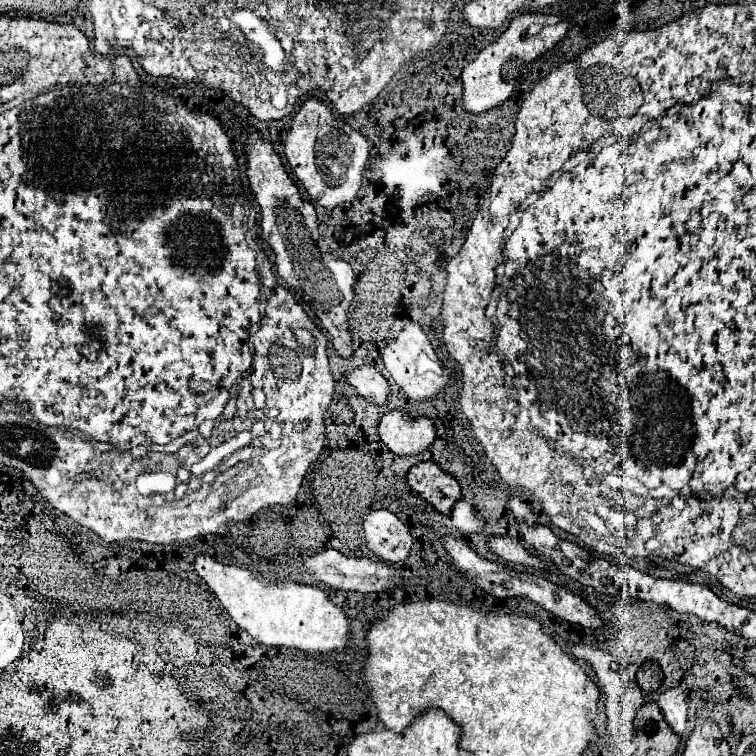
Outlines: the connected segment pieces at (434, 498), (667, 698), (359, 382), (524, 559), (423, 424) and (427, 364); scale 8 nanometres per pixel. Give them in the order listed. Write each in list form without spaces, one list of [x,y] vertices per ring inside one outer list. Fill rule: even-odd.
[[[432,462],[412,466],[408,472],[408,484],[444,516],[450,516],[454,504],[462,498],[460,484]]]
[[[672,688],[672,690],[666,690],[660,694],[658,698],[658,708],[660,712],[664,714],[668,726],[680,734],[680,736],[686,736],[688,730],[686,730],[686,722],[688,722],[688,716],[686,716],[686,702],[684,702],[684,692],[678,690],[678,688]]]
[[[368,364],[346,374],[346,380],[350,382],[350,386],[354,386],[354,390],[362,398],[366,398],[370,404],[376,404],[376,406],[384,406],[392,392],[388,380]]]
[[[492,536],[488,546],[490,546],[492,552],[496,552],[500,558],[504,558],[508,562],[516,562],[516,564],[538,568],[538,558],[534,554],[530,554],[520,544],[520,540],[516,540],[516,538],[510,538],[510,536]]]
[[[392,410],[378,424],[380,440],[398,456],[414,456],[432,446],[436,428],[426,416],[410,416],[404,410]]]
[[[408,324],[408,328],[402,328],[402,332],[398,332],[394,336],[394,340],[386,348],[380,350],[380,354],[382,354],[386,370],[390,372],[390,378],[404,390],[404,394],[408,398],[432,400],[436,396],[434,390],[446,386],[446,382],[448,382],[448,374],[442,374],[442,370],[446,370],[446,368],[440,362],[440,358],[436,356],[434,346],[420,324]],[[432,370],[440,370],[440,372],[432,372]]]

